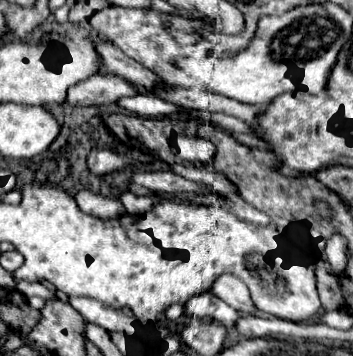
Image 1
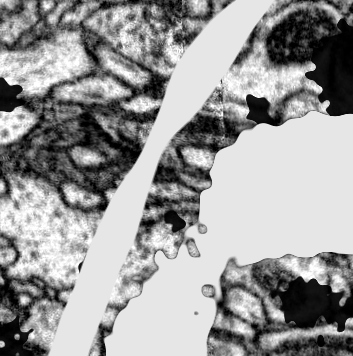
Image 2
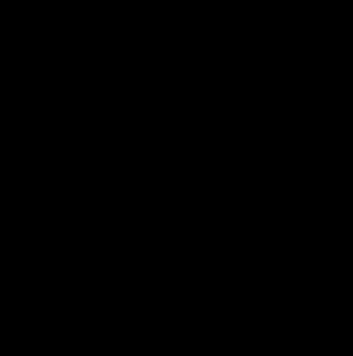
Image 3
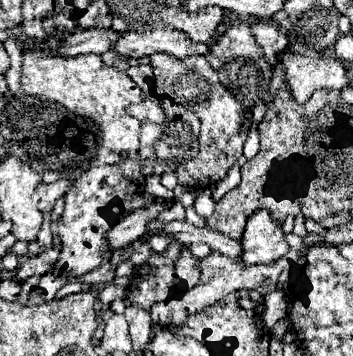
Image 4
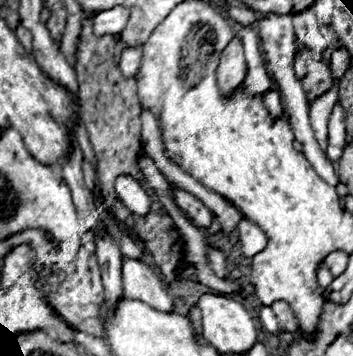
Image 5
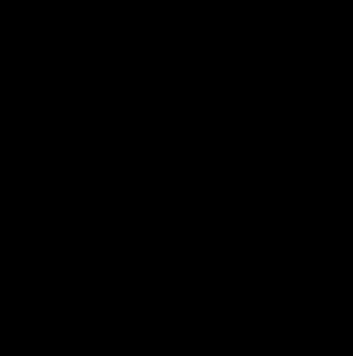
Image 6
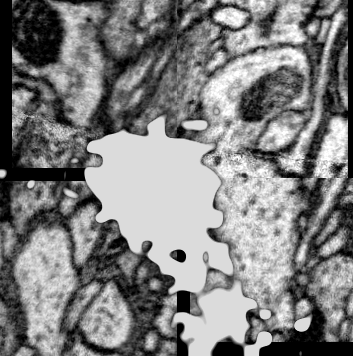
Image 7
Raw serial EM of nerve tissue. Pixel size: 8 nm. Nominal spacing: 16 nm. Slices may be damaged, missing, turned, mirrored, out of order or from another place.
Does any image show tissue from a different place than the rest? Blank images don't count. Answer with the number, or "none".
4

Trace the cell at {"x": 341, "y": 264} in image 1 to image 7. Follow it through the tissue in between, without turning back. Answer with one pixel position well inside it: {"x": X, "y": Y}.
{"x": 225, "y": 16}

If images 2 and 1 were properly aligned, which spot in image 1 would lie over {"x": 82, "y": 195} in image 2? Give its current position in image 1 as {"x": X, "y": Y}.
{"x": 97, "y": 202}

